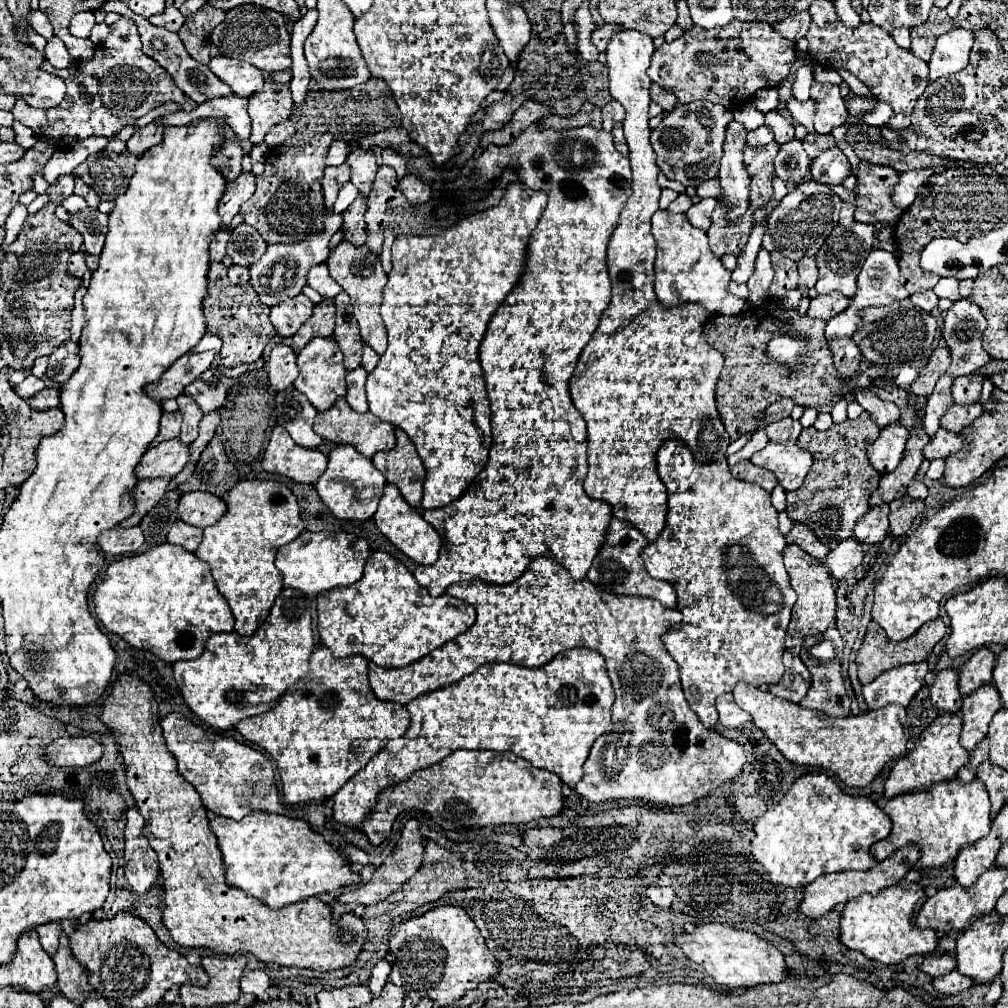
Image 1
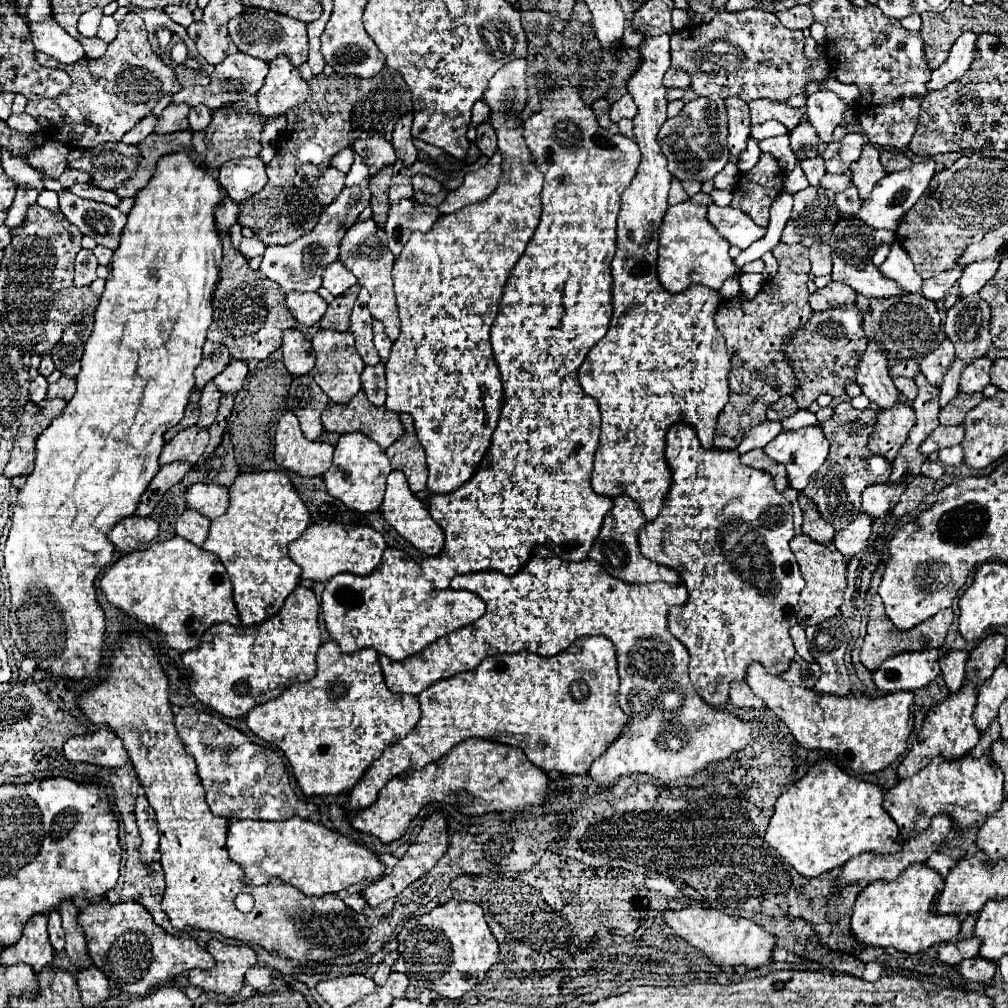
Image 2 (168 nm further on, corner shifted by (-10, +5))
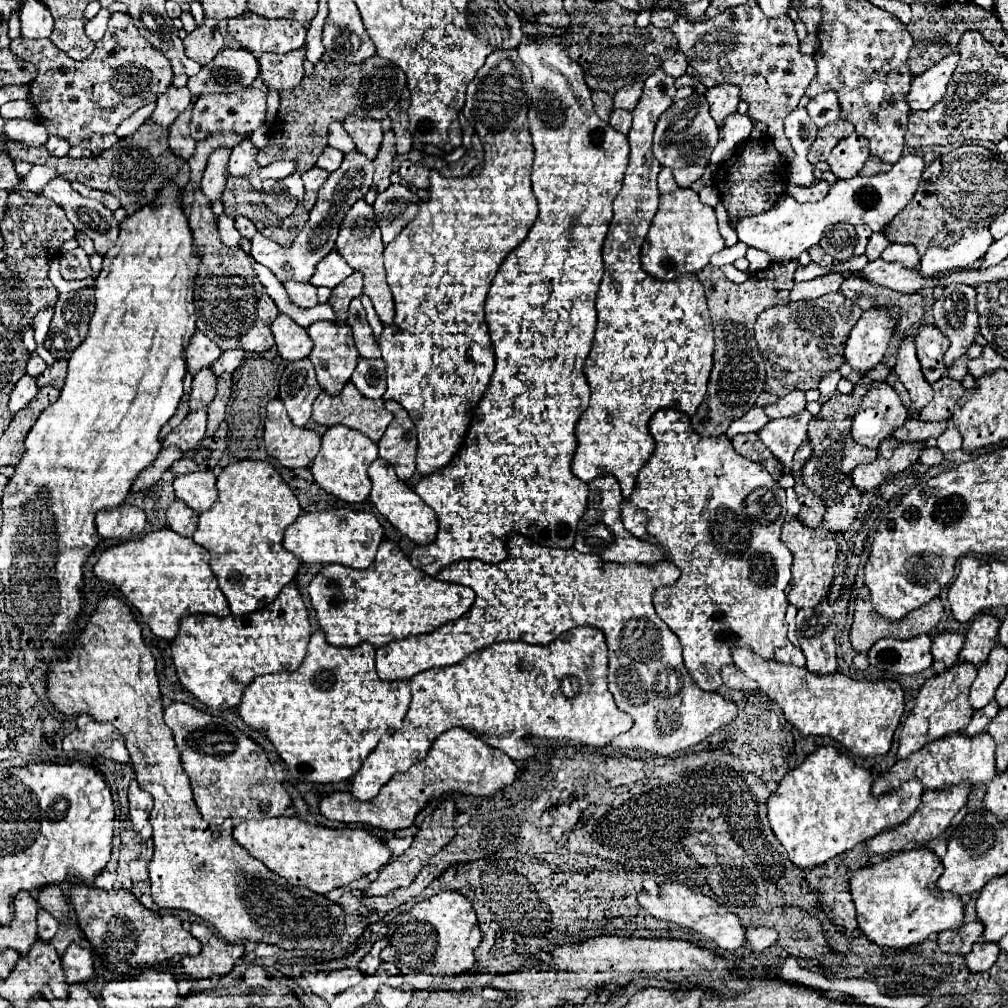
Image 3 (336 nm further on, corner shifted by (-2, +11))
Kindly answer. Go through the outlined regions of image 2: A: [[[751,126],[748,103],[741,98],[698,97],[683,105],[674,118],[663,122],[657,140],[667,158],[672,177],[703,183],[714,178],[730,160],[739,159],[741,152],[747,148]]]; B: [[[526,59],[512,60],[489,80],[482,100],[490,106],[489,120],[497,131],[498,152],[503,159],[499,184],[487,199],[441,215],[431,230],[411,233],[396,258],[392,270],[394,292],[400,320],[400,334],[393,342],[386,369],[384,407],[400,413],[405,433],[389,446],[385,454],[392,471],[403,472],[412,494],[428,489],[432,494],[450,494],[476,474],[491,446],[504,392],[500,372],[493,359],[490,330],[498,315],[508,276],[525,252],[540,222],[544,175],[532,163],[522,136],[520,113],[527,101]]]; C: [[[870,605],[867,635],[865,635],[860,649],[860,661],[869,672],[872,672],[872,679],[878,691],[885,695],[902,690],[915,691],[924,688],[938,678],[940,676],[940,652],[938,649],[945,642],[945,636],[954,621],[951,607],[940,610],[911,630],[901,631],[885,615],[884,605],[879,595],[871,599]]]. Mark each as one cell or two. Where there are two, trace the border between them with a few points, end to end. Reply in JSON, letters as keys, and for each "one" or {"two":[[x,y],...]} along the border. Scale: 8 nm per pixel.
{"A":{"two":[[726,99],[726,142],[731,159]]},"B":{"two":[[400,413],[406,412],[411,416],[416,438],[424,450],[427,466],[426,488]]},"C":{"two":[[937,649],[904,651],[888,657],[872,672]]}}

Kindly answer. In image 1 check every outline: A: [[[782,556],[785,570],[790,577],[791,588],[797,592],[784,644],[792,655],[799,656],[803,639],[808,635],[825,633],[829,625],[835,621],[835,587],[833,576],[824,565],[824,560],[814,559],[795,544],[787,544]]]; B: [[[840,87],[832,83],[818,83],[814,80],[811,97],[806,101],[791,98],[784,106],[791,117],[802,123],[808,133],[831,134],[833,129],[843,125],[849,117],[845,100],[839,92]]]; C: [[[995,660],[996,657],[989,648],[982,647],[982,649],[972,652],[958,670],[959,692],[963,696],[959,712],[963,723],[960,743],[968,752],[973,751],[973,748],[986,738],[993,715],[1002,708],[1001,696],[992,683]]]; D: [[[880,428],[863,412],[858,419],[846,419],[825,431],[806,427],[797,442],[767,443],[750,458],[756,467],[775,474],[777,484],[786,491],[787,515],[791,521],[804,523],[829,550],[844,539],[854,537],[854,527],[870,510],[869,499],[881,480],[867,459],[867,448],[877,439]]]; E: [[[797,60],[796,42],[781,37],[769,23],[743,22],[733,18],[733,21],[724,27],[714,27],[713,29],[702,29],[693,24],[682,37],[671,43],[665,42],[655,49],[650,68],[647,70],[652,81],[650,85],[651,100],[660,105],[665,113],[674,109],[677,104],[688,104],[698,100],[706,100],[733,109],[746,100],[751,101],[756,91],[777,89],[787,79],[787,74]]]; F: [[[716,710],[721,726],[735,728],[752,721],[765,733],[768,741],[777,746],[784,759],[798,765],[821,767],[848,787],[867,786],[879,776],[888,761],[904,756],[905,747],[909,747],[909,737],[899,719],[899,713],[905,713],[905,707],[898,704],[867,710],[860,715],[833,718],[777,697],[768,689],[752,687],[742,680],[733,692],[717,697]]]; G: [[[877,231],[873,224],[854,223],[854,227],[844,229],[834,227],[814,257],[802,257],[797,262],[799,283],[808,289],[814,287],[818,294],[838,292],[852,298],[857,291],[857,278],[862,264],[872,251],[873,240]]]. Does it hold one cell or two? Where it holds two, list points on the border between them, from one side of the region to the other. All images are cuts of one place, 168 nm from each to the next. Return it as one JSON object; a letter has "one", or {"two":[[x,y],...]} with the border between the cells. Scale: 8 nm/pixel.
{"A":"one","B":{"two":[[810,97],[815,103],[816,108],[813,117],[814,131]]},"C":{"two":[[991,682],[987,682],[963,696]]},"D":{"two":[[796,444],[811,453],[812,465],[800,485],[794,490],[786,492]]},"E":{"two":[[652,82],[657,82],[668,88],[676,97],[678,103]]},"F":{"two":[[732,692],[734,702],[751,717],[751,720]]},"G":{"two":[[816,256],[818,277],[814,286]]}}

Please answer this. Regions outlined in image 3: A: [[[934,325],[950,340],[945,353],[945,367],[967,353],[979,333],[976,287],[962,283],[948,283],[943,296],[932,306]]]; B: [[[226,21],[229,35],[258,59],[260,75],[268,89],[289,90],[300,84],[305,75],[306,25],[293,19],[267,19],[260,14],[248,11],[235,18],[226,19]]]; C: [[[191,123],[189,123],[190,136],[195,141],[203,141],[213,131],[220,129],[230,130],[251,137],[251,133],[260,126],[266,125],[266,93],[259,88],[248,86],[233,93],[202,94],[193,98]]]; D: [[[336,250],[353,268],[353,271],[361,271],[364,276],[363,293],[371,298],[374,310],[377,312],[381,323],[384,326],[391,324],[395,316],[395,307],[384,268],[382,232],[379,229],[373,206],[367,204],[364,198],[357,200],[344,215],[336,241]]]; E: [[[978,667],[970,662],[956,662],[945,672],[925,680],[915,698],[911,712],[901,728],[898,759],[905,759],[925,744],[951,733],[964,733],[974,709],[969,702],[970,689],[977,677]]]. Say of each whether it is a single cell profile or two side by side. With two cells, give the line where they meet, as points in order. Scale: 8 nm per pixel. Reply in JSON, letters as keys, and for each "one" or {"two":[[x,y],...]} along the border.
{"A":"one","B":{"two":[[303,45],[284,53],[263,52],[257,58]]},"C":"one","D":"one","E":"one"}

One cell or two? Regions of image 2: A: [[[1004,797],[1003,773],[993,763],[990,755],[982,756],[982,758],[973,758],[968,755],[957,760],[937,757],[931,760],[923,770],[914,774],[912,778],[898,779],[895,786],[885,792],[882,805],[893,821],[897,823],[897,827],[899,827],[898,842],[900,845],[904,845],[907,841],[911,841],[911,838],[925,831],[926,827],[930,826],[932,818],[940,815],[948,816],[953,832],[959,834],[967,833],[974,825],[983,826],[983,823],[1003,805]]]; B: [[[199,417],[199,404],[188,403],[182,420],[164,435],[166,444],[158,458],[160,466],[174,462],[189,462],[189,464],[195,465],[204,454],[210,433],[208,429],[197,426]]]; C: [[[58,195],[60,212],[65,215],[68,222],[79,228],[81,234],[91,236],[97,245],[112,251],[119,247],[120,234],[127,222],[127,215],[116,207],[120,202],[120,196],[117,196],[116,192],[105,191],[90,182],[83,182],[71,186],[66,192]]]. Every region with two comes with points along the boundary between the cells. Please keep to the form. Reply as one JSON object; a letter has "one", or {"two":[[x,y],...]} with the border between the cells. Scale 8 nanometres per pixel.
{"A":"one","B":{"two":[[196,425],[181,429],[166,441]]},"C":{"two":[[66,190],[89,199],[109,203],[115,207]]}}

